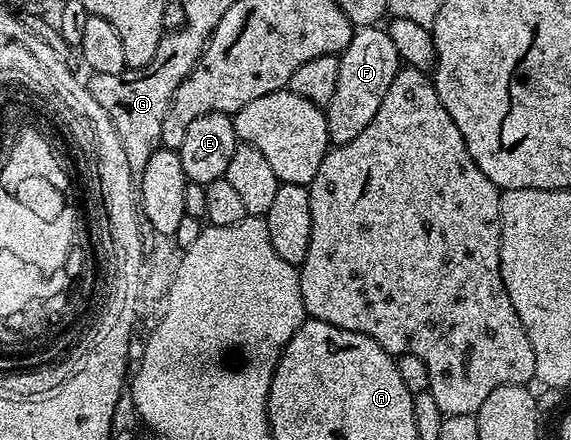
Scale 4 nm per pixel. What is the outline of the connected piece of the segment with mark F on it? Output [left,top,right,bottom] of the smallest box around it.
[325,27,401,146]

